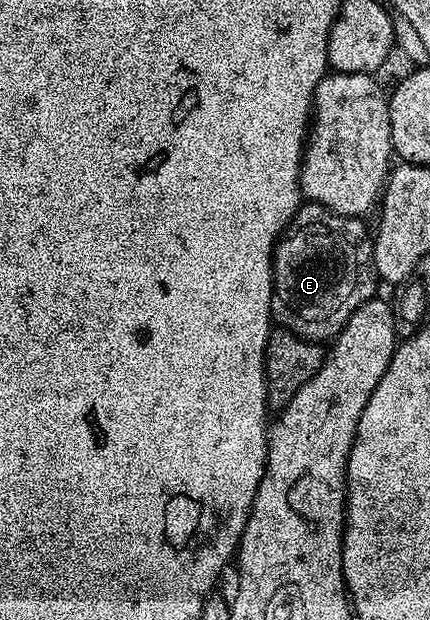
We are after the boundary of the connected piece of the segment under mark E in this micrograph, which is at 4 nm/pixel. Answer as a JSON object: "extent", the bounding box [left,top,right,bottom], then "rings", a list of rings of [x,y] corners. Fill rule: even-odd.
{"extent":[270,216,380,344],"rings":[[[330,216],[327,219],[327,222],[299,221],[289,233],[278,239],[274,247],[274,291],[270,309],[273,321],[281,329],[291,330],[305,342],[319,344],[337,338],[338,333],[348,324],[354,309],[375,297],[377,290],[374,289],[380,286],[374,273],[372,234],[371,231],[366,231],[366,226],[362,223],[365,221],[361,217]]]}

